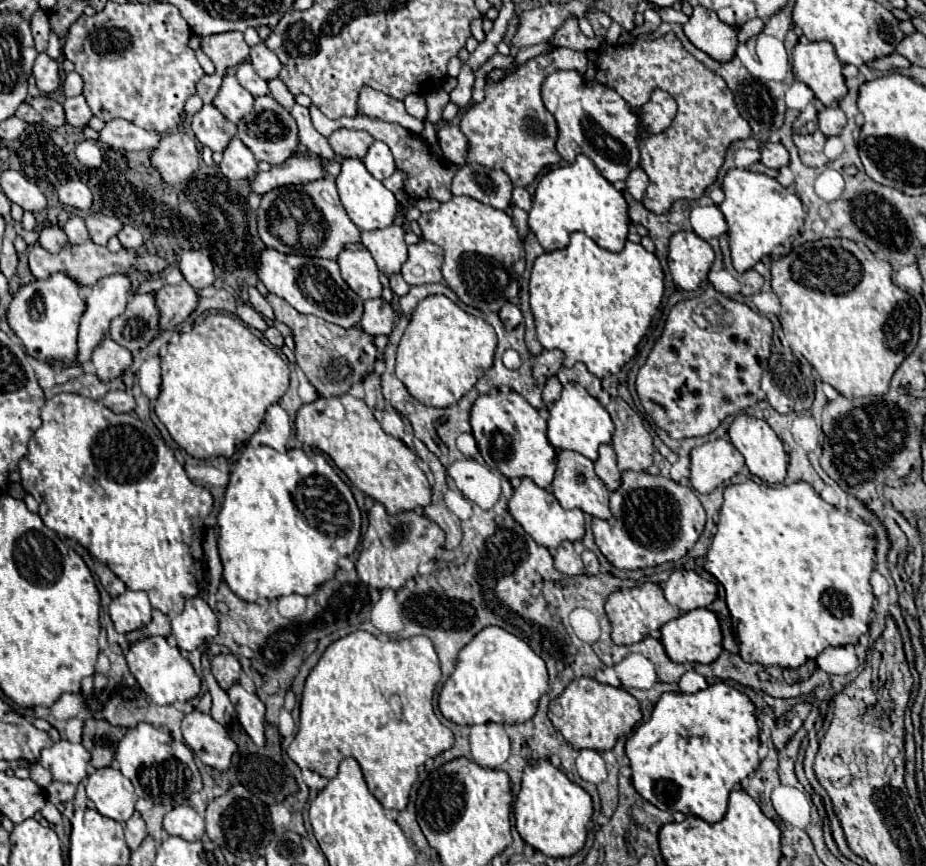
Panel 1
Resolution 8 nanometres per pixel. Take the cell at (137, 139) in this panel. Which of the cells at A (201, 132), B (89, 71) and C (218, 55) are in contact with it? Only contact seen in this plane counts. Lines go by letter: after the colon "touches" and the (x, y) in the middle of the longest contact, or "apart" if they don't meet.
A: apart
B: touches (135, 124)
C: apart

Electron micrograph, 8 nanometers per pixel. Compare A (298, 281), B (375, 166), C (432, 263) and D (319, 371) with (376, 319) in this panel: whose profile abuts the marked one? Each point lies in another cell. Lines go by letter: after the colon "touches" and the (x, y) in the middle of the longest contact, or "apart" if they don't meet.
A: touches (362, 313)
B: apart
C: apart
D: touches (364, 332)

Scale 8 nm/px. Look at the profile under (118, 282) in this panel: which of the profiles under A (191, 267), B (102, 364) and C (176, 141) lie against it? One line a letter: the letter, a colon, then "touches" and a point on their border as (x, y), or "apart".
A: apart
B: touches (95, 349)
C: apart

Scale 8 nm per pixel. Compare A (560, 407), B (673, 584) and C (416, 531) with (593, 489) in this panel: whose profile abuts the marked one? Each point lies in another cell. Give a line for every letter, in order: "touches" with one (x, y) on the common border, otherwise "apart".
A: touches (578, 453)
B: apart
C: apart

